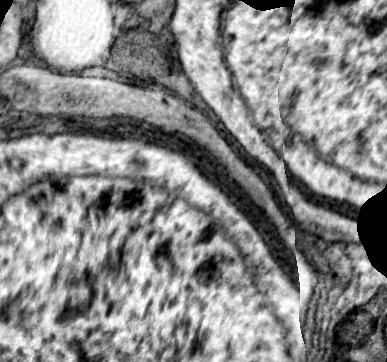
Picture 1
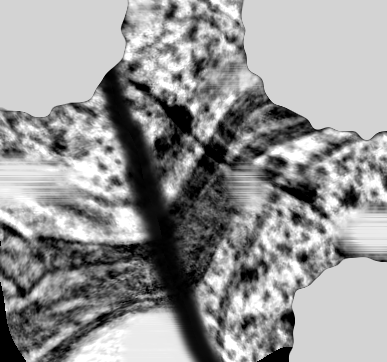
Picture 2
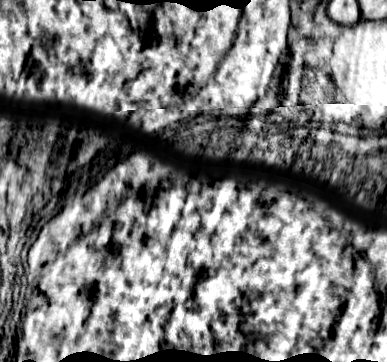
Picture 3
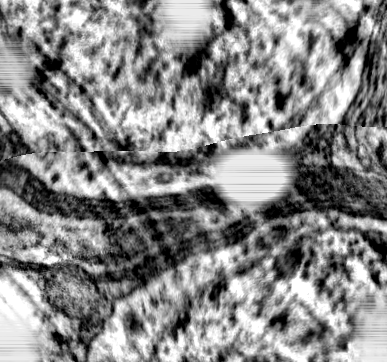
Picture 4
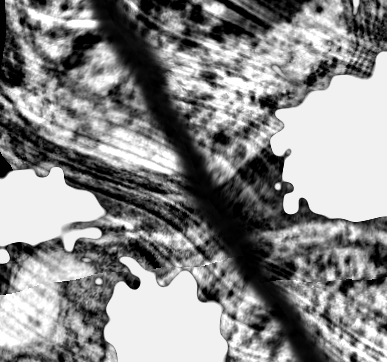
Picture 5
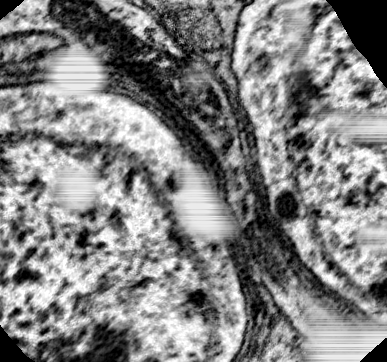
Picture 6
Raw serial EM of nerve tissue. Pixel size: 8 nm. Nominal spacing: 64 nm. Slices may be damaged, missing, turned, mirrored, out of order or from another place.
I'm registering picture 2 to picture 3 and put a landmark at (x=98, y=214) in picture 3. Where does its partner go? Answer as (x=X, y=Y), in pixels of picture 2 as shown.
(x=218, y=92)

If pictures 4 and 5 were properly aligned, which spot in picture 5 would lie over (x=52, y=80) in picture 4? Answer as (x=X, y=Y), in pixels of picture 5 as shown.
(x=70, y=70)

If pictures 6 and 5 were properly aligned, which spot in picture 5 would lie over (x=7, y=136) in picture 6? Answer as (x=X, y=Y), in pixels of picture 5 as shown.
(x=64, y=73)

